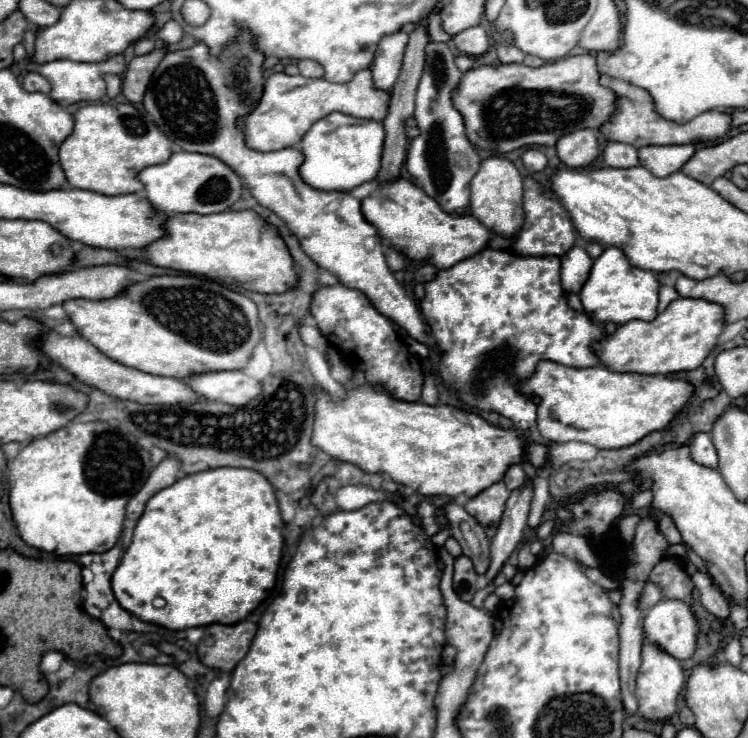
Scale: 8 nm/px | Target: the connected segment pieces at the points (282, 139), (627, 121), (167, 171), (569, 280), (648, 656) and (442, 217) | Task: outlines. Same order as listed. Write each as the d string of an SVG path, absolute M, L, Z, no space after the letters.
M364 68L356 72L356 76L346 84L334 84L324 78L312 80L304 76L290 76L284 72L270 74L264 84L264 94L260 104L248 114L240 126L246 134L246 144L254 150L282 150L290 146L298 146L310 126L328 116L330 112L346 112L356 118L370 118L382 122L388 114L388 96L390 92L380 92L380 88L372 88L372 70Z
M602 76L600 82L608 88L612 88L618 96L616 112L614 112L612 120L602 126L602 132L608 140L626 142L626 144L632 144L636 148L650 146L650 144L698 144L698 142L718 140L724 132L730 130L732 120L730 120L728 114L718 114L716 110L710 110L710 112L704 112L704 114L692 118L686 124L678 124L678 122L672 122L672 120L664 120L664 116L660 116L656 112L656 108L652 104L652 96L648 96L648 92L644 92L644 88L636 88L634 84L614 80L614 78L608 78L608 76Z
M174 152L168 162L144 168L138 174L138 180L144 184L144 194L150 204L162 214L224 212L230 210L242 192L242 178L232 168L214 156L192 152Z
M574 246L562 256L562 288L572 294L580 294L592 270L592 258L584 248Z
M644 644L642 648L642 666L636 678L636 698L638 698L638 716L652 722L666 722L676 714L676 702L686 684L684 670L676 658L658 650L654 644Z
M404 178L378 186L372 196L362 200L362 212L364 218L378 228L380 236L388 238L400 252L406 252L408 258L424 260L440 270L472 258L484 250L492 238L490 228L484 228L484 224L480 224L480 220L476 220L470 212L464 212L464 216L444 212L422 188Z

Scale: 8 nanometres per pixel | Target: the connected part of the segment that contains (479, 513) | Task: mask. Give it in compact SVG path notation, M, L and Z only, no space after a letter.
M496 482L490 488L482 490L478 496L470 498L464 508L468 514L472 514L482 526L498 526L506 508L510 492L504 486L504 482Z

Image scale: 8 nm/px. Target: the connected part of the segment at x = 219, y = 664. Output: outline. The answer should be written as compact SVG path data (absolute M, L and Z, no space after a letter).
M250 620L240 624L210 624L204 628L204 638L198 644L198 658L204 666L232 672L234 666L246 656L258 626Z

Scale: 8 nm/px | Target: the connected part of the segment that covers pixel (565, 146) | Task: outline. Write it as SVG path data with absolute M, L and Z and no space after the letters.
M578 130L562 136L556 144L558 158L572 168L590 166L600 154L600 132L598 130Z

